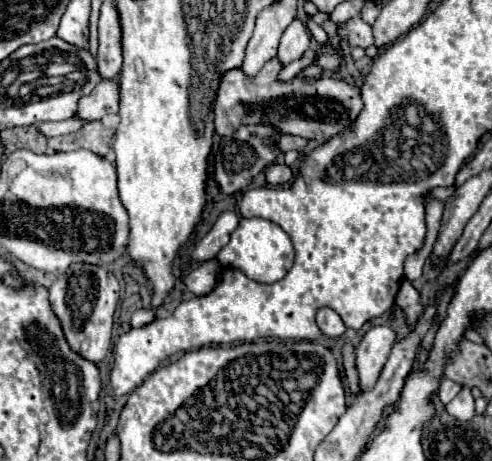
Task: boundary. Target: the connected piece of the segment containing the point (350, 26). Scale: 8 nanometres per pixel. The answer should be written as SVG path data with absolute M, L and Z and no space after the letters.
M351 18L347 20L343 26L339 26L339 38L347 40L349 46L361 46L367 48L373 44L373 34L371 34L371 26L367 22L363 22L361 18Z

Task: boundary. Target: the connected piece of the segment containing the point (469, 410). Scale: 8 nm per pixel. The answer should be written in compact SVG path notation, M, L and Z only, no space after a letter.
M463 386L463 390L455 396L455 400L451 400L445 408L457 420L463 420L463 422L471 420L475 416L475 402L471 396L471 390L467 386Z

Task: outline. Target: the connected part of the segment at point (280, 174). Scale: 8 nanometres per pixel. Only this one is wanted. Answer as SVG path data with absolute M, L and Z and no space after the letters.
M271 164L269 168L265 168L265 176L267 176L267 182L273 186L289 184L293 180L293 172L285 164Z

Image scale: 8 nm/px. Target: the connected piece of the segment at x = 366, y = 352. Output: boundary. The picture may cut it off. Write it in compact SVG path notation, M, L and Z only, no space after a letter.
M375 326L363 336L361 344L357 346L357 370L363 392L375 386L381 368L385 366L387 356L391 354L393 344L395 344L395 332L389 326Z

